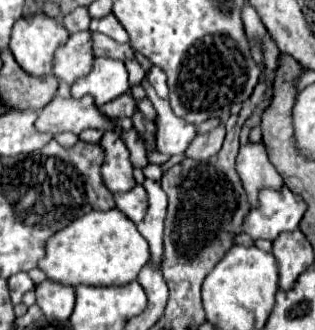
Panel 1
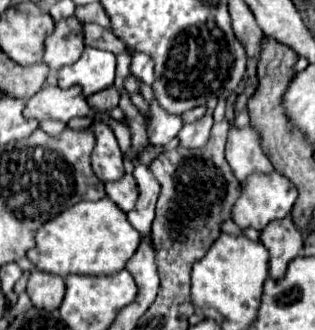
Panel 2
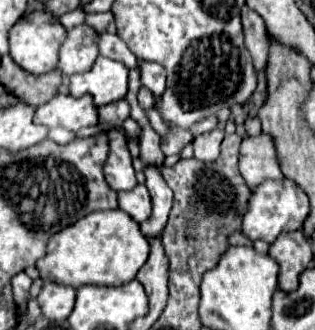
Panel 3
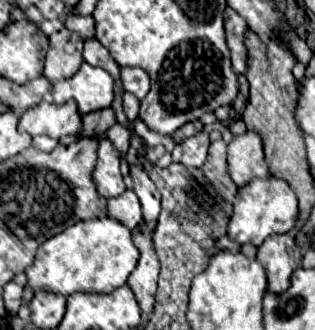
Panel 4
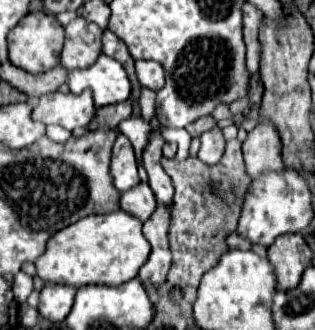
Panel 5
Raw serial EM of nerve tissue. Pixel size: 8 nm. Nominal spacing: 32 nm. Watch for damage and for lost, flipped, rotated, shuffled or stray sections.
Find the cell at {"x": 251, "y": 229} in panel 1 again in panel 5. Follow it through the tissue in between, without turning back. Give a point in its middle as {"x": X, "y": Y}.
{"x": 281, "y": 203}

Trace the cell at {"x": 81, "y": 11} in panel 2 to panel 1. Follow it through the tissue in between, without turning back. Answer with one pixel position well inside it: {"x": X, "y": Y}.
{"x": 109, "y": 26}

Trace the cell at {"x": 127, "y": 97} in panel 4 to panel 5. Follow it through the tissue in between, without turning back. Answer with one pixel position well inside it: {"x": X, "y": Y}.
{"x": 148, "y": 98}

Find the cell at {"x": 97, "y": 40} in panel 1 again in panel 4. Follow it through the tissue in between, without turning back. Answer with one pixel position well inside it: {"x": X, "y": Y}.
{"x": 94, "y": 54}

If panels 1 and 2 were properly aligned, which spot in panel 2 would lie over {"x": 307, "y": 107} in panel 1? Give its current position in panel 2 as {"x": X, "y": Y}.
{"x": 295, "y": 95}

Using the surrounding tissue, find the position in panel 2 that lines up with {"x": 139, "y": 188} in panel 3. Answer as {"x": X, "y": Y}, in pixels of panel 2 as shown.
{"x": 128, "y": 177}

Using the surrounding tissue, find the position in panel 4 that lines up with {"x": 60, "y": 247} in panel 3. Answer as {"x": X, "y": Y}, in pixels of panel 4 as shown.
{"x": 49, "y": 255}

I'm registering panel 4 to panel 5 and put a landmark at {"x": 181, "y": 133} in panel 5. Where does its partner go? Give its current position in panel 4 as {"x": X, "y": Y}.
{"x": 167, "y": 138}

